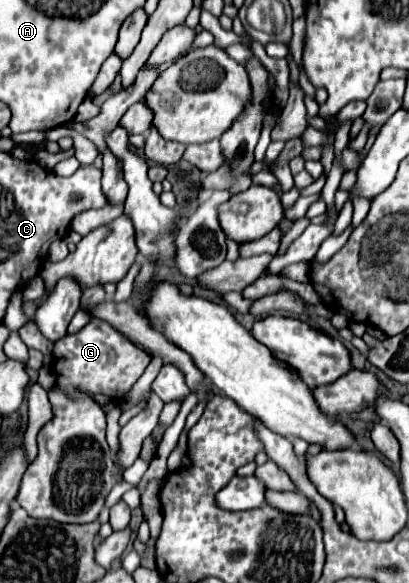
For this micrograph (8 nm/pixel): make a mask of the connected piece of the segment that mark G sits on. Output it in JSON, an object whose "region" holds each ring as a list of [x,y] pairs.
{"region":[[[92,319],[82,331],[58,339],[52,355],[56,385],[48,391],[48,399],[54,417],[38,433],[38,455],[22,477],[16,501],[36,519],[90,523],[96,521],[114,485],[112,453],[104,437],[106,413],[94,397],[106,395],[120,401],[148,367],[150,355],[100,319]]]}

